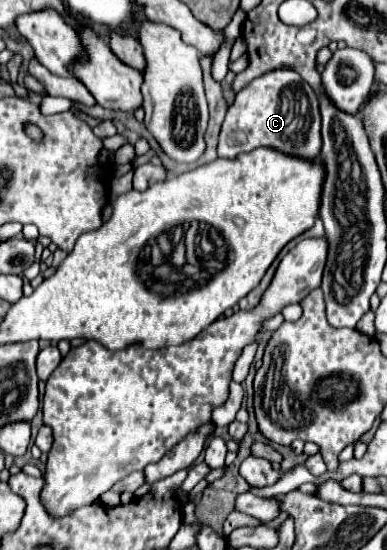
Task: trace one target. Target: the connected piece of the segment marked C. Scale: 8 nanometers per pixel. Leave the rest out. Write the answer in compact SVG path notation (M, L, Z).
M270 71L260 79L248 83L228 107L220 141L218 157L234 159L240 153L254 151L258 147L272 147L284 155L300 159L318 159L320 137L320 109L314 89L300 79L296 71Z

